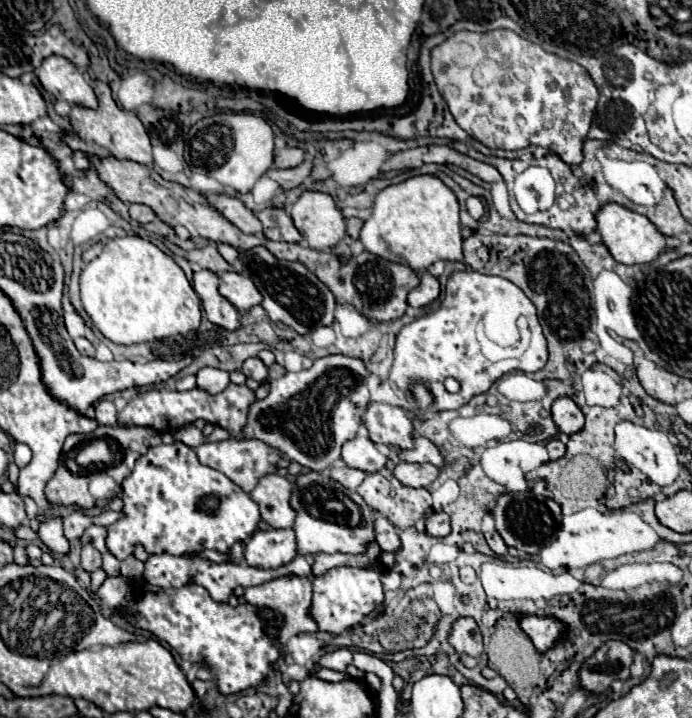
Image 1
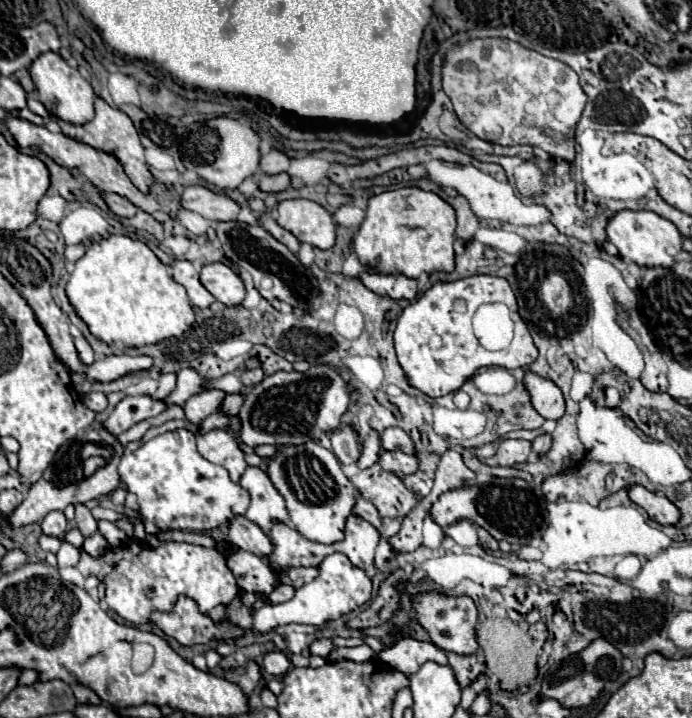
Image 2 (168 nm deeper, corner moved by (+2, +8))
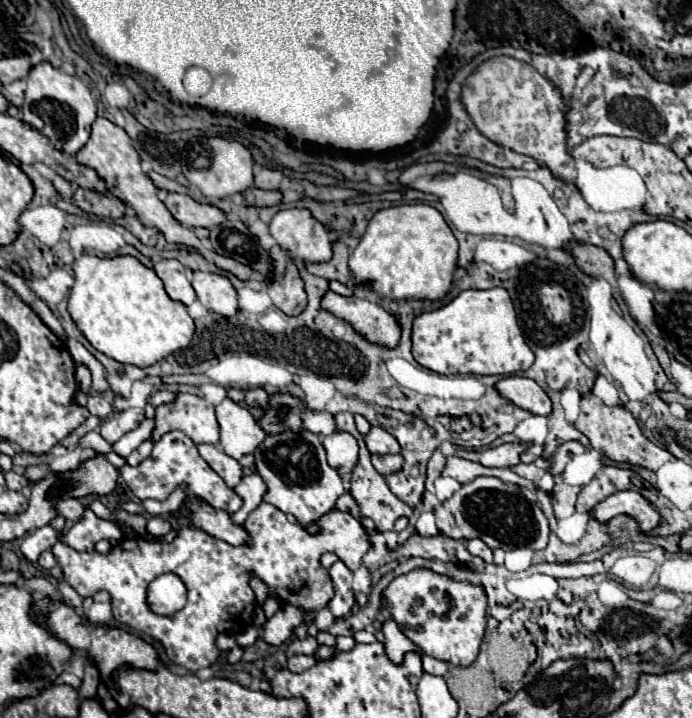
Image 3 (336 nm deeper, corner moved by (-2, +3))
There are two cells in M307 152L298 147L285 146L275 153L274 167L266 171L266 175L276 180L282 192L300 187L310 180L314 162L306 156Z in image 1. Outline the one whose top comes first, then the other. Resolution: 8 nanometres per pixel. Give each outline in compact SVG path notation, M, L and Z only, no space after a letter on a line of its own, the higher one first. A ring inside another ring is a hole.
M285 146L275 153L274 167L276 169L292 169L304 161L307 152L298 147Z
M305 157L304 161L292 169L276 169L269 168L266 175L276 180L281 186L282 192L291 190L291 188L300 187L305 181L310 180L310 174L314 169L314 162L309 157Z

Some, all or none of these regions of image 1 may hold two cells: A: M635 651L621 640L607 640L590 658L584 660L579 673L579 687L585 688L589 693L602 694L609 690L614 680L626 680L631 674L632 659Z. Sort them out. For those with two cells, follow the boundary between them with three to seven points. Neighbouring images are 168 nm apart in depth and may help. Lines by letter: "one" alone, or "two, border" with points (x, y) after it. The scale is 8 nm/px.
A: one

